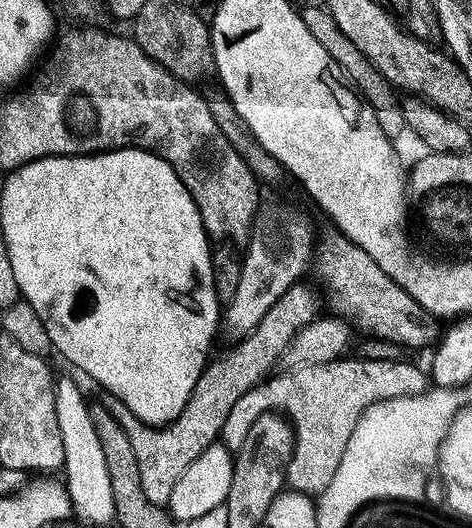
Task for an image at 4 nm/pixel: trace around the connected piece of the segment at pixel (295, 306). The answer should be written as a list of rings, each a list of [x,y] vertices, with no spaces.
[[[299,283],[280,295],[280,299],[272,303],[268,313],[260,319],[260,323],[256,323],[253,331],[234,343],[238,345],[232,346],[227,353],[220,354],[218,358],[215,356],[207,364],[196,387],[192,387],[192,395],[184,411],[180,411],[176,420],[168,425],[146,425],[136,419],[136,415],[132,415],[132,411],[128,411],[128,407],[124,407],[120,399],[116,399],[116,395],[107,392],[101,394],[100,404],[112,411],[116,423],[120,423],[120,427],[128,431],[128,439],[132,439],[132,451],[136,451],[136,463],[140,463],[144,495],[148,495],[152,503],[165,506],[169,502],[172,487],[176,487],[176,479],[180,479],[180,475],[188,471],[188,463],[195,461],[208,446],[221,438],[224,419],[228,419],[228,411],[232,411],[236,399],[240,399],[240,395],[244,395],[252,387],[263,384],[271,376],[270,368],[285,358],[286,348],[298,331],[319,316],[320,297],[315,293],[306,283]]]

